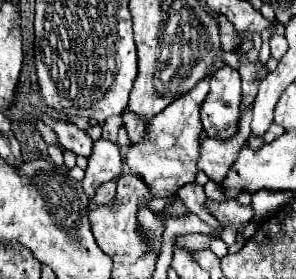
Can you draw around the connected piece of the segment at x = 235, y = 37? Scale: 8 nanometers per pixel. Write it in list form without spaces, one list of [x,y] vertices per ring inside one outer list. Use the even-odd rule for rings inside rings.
[[[216,16],[218,20],[218,26],[222,30],[222,50],[224,52],[236,52],[240,50],[240,46],[246,42],[246,40],[252,40],[252,34],[250,32],[238,32],[226,16]]]

